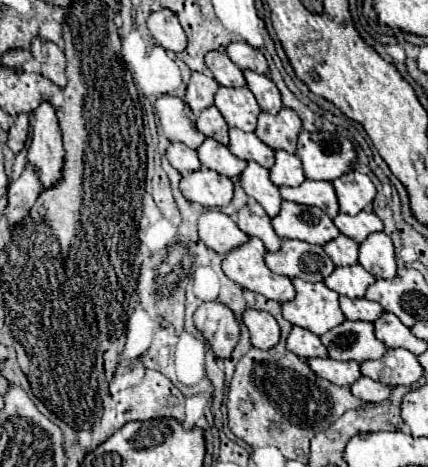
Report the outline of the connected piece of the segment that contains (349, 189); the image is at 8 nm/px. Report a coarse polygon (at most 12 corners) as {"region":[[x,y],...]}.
{"region":[[355,169],[331,183],[341,213],[357,215],[377,193]]}

